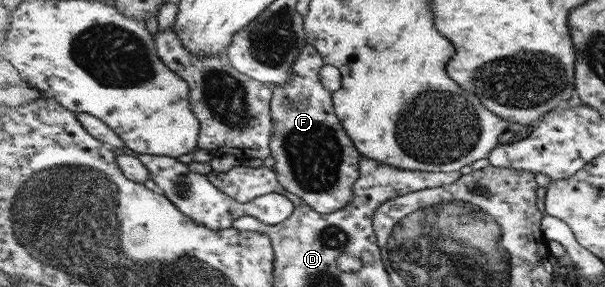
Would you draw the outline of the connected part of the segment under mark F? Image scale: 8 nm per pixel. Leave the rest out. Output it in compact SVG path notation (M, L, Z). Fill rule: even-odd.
M306 45L306 48L301 50L301 54L297 56L296 62L291 68L291 73L289 79L284 84L279 84L274 87L274 97L273 97L273 119L274 119L274 130L272 138L272 149L273 155L272 158L275 159L276 163L273 166L275 173L277 174L277 179L280 181L282 186L289 190L291 193L294 193L296 196L299 196L307 205L310 205L310 208L313 208L315 211L321 213L331 213L341 208L344 208L350 204L353 200L353 184L357 182L360 178L360 158L362 154L358 152L356 145L353 143L353 140L346 134L346 131L341 125L341 119L337 116L336 107L333 104L333 94L329 89L325 88L325 85L321 83L321 68L325 66L324 58L321 56L321 53L317 51L317 48L314 48L314 45Z

